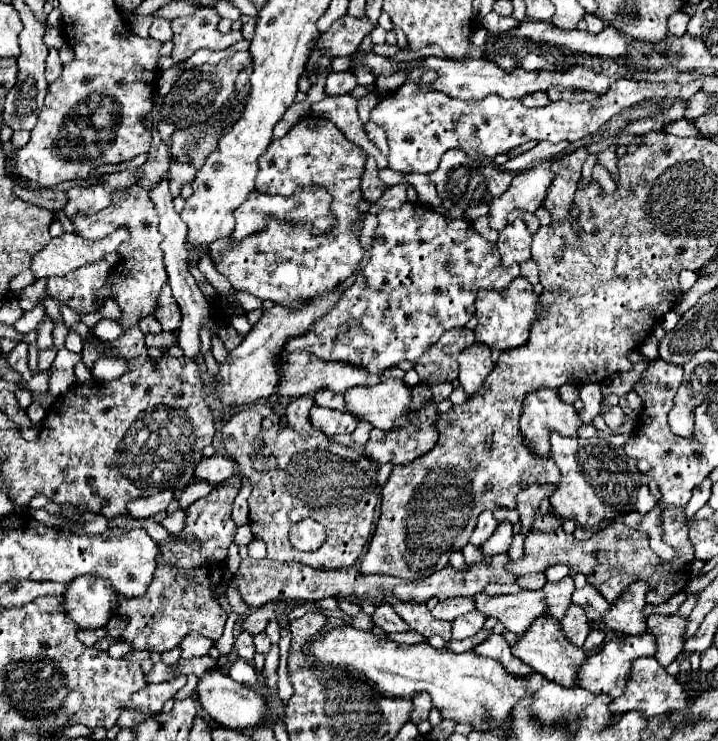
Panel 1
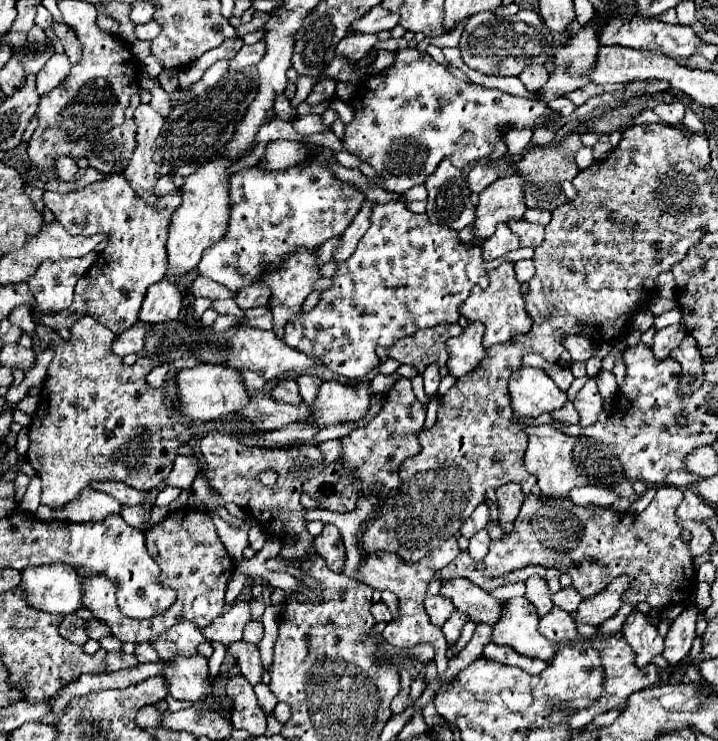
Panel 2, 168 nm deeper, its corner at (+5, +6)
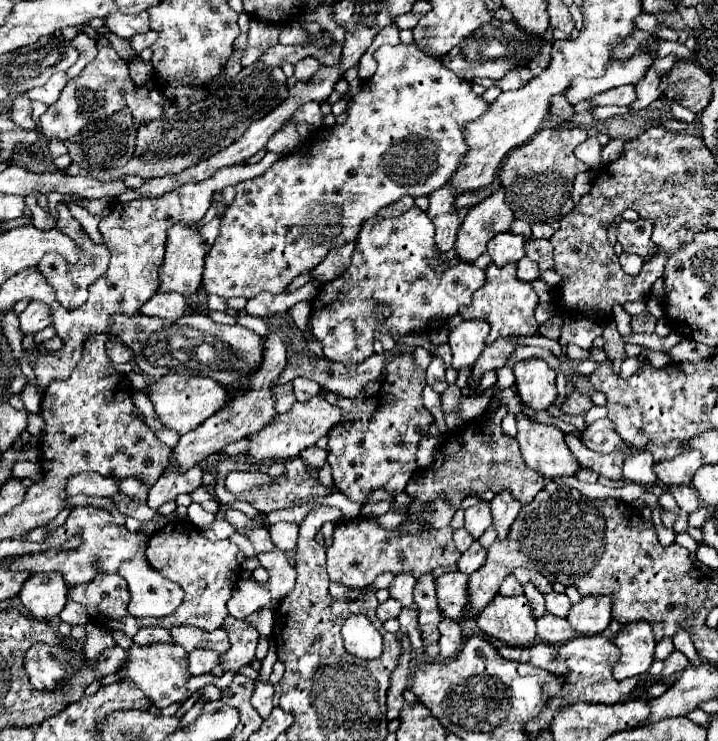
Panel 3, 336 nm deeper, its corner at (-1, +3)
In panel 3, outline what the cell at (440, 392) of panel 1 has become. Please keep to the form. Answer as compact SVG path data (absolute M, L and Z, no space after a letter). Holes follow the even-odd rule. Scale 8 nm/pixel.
M433 358L429 368L427 368L427 384L437 392L441 394L445 388L447 388L447 382L445 382L445 364L441 358Z

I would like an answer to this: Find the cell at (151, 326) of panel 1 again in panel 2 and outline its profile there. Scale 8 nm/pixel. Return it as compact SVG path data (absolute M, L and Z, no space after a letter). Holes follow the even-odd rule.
M137 321L131 329L127 329L115 337L115 341L111 343L111 351L119 357L125 357L129 353L139 353L143 349L143 337L149 331L151 331L151 323Z

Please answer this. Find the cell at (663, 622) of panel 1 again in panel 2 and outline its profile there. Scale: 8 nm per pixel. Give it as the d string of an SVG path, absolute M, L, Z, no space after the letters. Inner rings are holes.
M633 611L625 619L625 623L621 627L621 635L635 651L637 667L645 667L647 663L651 663L651 659L655 655L659 655L663 651L663 637L657 633L657 627L651 625L647 621L647 617L639 611Z

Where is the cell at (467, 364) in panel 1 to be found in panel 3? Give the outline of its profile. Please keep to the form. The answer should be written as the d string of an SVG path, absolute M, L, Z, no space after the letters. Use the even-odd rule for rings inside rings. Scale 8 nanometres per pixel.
M463 320L457 328L453 328L449 334L449 346L453 352L451 366L455 370L473 366L485 348L487 336L489 324L485 324L485 320Z

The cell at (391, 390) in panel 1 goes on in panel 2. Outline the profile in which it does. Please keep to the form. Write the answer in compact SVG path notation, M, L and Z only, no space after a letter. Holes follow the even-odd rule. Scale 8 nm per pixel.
M333 379L323 381L311 405L311 417L299 423L327 427L335 423L361 419L369 409L369 401L371 401L367 389L369 389L369 381L363 381L359 389L351 389L351 385Z

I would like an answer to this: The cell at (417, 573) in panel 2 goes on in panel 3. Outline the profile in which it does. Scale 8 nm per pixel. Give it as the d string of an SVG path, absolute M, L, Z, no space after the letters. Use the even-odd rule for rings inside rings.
M355 518L351 522L339 522L333 532L333 542L327 548L327 574L331 582L339 582L347 588L365 588L375 582L379 574L391 572L397 574L413 574L419 580L425 572L431 572L439 566L455 566L461 552L453 544L453 530L445 526L441 530L425 528L415 536L399 534L399 530L383 530L375 520Z

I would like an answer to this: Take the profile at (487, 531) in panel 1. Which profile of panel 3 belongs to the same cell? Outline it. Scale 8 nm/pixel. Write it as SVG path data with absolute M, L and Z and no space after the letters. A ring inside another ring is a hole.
M485 502L465 510L465 530L475 540L479 540L479 536L491 526L491 520L493 520L493 516L489 512L489 504L485 504Z

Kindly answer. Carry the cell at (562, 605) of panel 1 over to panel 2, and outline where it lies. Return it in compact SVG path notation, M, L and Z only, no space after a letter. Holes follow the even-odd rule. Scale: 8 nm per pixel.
M529 577L525 581L525 587L527 587L527 593L525 597L537 607L537 615L543 617L551 611L553 603L551 603L551 591L547 587L547 581L541 579L541 577Z

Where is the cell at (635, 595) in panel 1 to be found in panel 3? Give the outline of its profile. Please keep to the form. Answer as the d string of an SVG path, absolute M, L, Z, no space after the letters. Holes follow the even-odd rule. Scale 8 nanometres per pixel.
M587 596L581 598L579 604L573 604L567 620L579 634L591 636L607 630L607 626L611 624L611 610L611 596Z

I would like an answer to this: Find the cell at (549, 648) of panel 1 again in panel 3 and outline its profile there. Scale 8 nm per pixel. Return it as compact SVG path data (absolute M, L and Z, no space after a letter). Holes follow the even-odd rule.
M495 596L477 616L483 634L505 642L507 646L527 648L537 642L535 618L525 596Z

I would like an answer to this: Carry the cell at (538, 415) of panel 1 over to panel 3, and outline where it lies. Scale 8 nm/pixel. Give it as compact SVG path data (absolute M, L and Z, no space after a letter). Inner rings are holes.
M525 360L517 362L513 366L515 374L515 388L529 408L535 412L547 410L555 398L557 398L557 388L555 388L555 370L551 370L543 360Z

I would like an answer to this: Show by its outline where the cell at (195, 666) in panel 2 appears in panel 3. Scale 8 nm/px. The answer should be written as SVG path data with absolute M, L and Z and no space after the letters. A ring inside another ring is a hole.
M133 644L129 650L129 664L121 668L119 674L123 680L135 682L157 708L165 708L173 702L183 704L189 698L187 682L191 678L191 672L187 662L187 652L177 644L151 644L151 646Z

